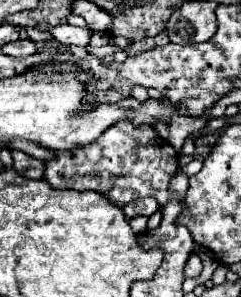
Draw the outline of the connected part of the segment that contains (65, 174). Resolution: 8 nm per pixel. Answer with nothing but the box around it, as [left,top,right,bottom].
[43,119,177,207]

